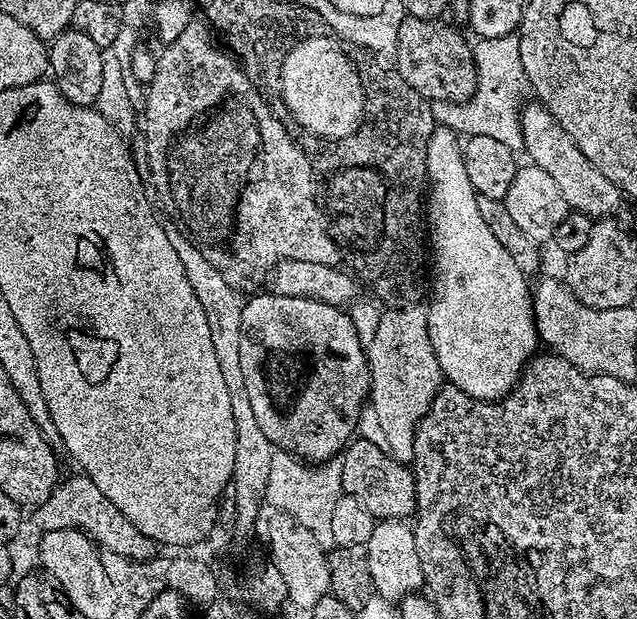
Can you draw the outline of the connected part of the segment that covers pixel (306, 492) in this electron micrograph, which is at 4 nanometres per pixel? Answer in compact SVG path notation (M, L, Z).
M275 449L272 456L272 472L268 472L268 488L266 489L266 502L274 505L277 511L290 514L316 540L323 548L334 546L332 540L332 507L336 500L341 498L342 488L342 464L341 461L331 460L321 464L307 464L301 458L295 458L293 454Z

